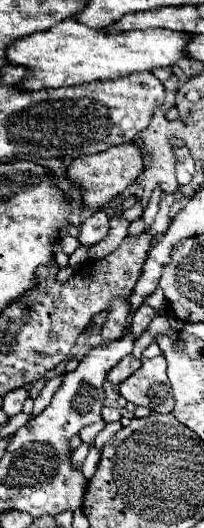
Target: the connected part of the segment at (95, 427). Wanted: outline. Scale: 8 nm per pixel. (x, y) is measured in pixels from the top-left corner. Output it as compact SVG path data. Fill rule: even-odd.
M96 422L96 424L92 424L92 426L86 426L86 428L80 432L82 442L88 444L88 448L92 448L92 446L94 446L94 438L96 438L96 434L98 434L104 426L106 426L106 422Z

